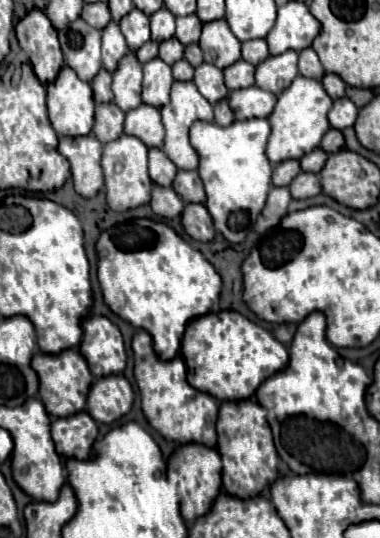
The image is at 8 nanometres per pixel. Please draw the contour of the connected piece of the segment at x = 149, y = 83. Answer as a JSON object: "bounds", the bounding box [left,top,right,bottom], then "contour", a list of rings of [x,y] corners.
{"bounds":[143,58,173,106],"contour":[[[153,58],[143,64],[143,102],[149,106],[165,106],[169,102],[169,90],[173,84],[171,66],[161,58]]]}

